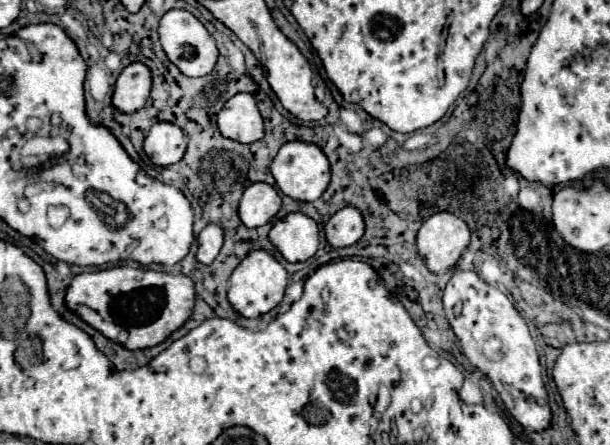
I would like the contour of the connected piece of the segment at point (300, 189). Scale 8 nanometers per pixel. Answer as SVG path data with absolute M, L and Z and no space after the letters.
M301 141L285 143L277 157L271 163L271 173L275 177L277 187L283 191L283 195L295 199L295 201L315 201L323 195L323 191L329 185L329 161L323 155L323 151L317 145L307 145Z

